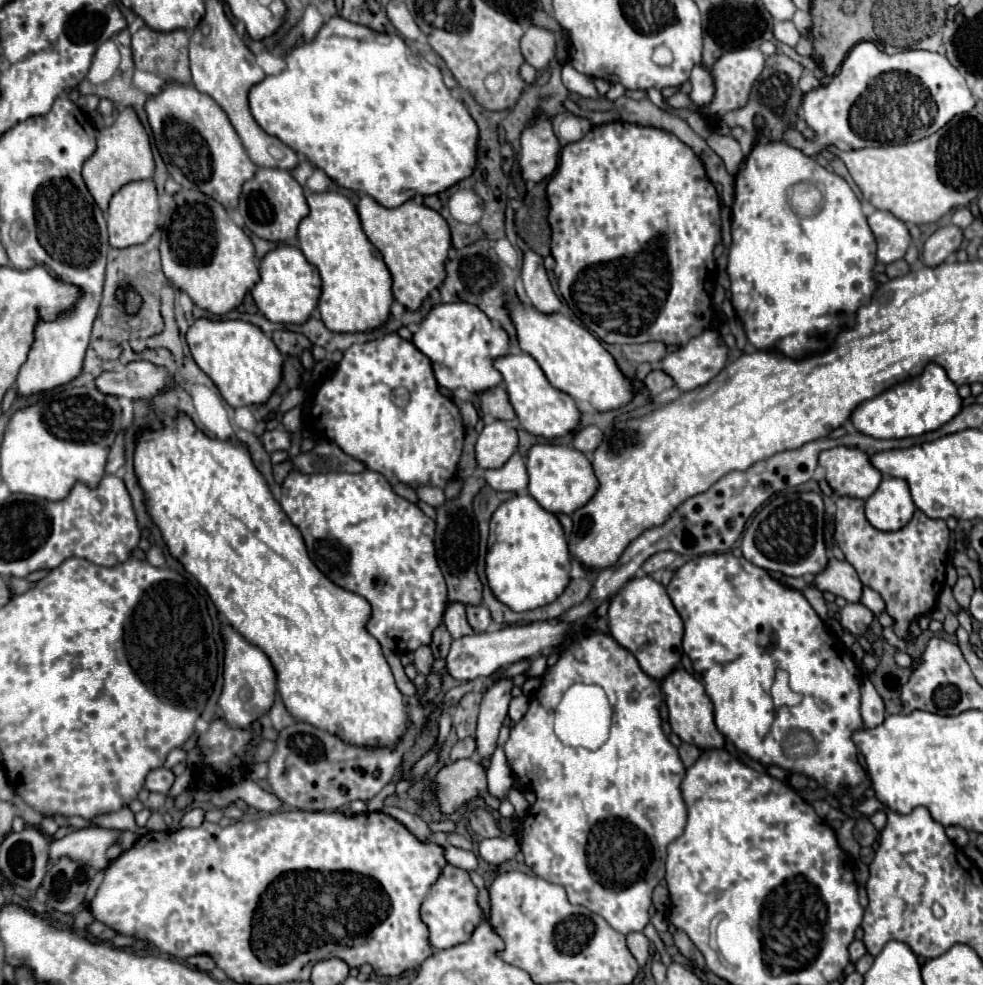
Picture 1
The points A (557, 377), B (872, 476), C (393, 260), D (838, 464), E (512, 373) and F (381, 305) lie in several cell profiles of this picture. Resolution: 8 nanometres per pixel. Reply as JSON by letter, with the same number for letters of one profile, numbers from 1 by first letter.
{"A":1,"B":2,"C":3,"D":2,"E":4,"F":5}

